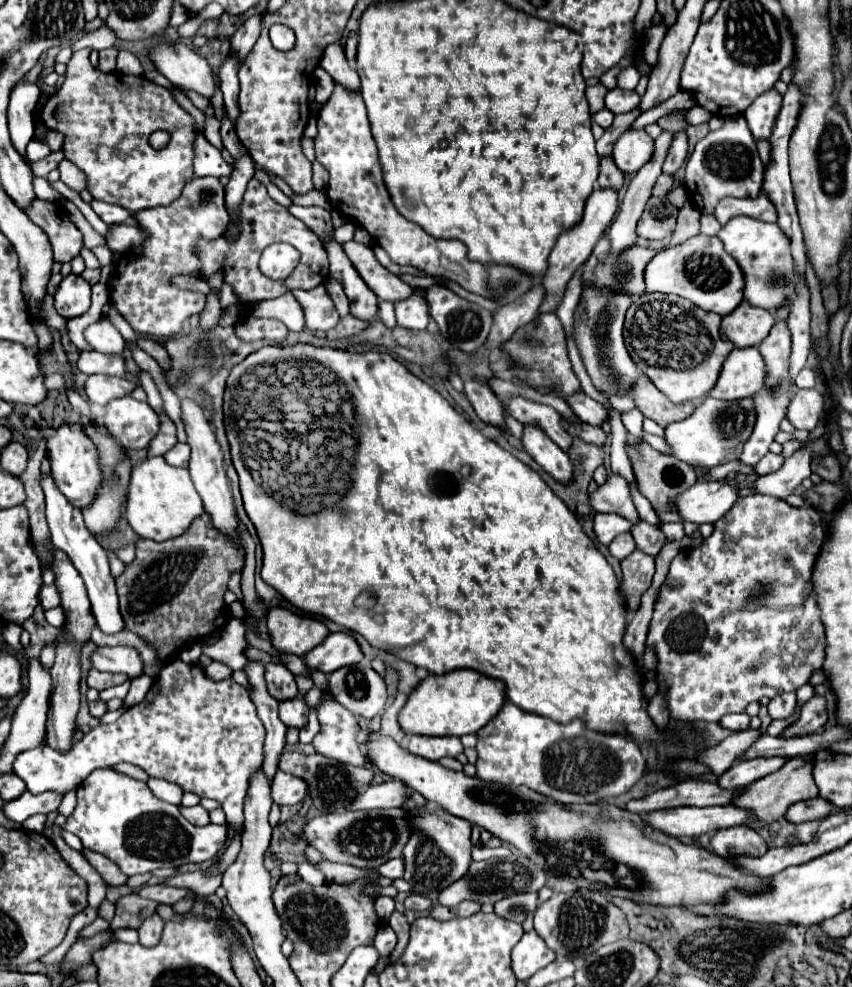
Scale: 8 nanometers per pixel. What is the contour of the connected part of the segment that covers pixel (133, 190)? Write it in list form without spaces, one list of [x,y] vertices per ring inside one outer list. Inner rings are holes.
[[[88,48],[82,49],[82,51],[74,53],[72,59],[68,61],[66,83],[60,87],[60,91],[54,95],[50,95],[50,97],[46,99],[46,103],[44,103],[44,107],[40,109],[40,117],[42,117],[44,125],[46,125],[50,131],[58,131],[58,133],[64,135],[64,145],[62,145],[64,159],[72,161],[78,169],[84,171],[84,175],[86,175],[86,189],[90,191],[90,195],[92,195],[94,199],[104,201],[104,203],[120,205],[120,207],[124,207],[124,209],[128,209],[128,211],[132,211],[132,213],[142,211],[142,209],[152,209],[152,207],[158,207],[158,205],[170,205],[174,199],[180,197],[184,185],[194,179],[194,167],[192,167],[194,141],[196,141],[196,131],[194,131],[194,129],[196,129],[196,121],[194,121],[194,117],[192,117],[190,113],[186,113],[186,111],[180,107],[180,103],[174,99],[174,93],[172,93],[170,89],[160,87],[160,85],[148,81],[146,77],[134,77],[134,75],[125,75],[120,72],[100,73],[98,69],[94,69],[94,67],[90,65],[89,55],[91,51],[92,50]],[[158,129],[168,131],[168,133],[170,133],[170,141],[168,141],[168,145],[166,145],[164,149],[154,151],[154,149],[150,147],[150,143],[148,143],[148,137],[150,137],[150,133],[154,133],[154,131],[158,131]]]

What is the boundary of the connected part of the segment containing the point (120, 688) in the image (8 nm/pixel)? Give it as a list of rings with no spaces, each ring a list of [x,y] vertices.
[[[130,680],[126,681],[121,685],[113,686],[101,691],[99,693],[99,699],[105,702],[108,702],[113,698],[119,698],[123,700],[126,697],[129,689],[130,689]]]

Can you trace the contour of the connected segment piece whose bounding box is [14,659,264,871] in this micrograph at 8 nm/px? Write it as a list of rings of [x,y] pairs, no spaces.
[[[182,659],[168,661],[160,673],[154,677],[154,683],[150,691],[146,693],[144,701],[124,711],[116,723],[110,725],[98,725],[90,733],[86,733],[70,753],[54,753],[48,745],[42,745],[38,749],[30,749],[26,753],[20,753],[14,761],[14,773],[24,779],[30,793],[38,795],[44,791],[54,791],[60,795],[66,795],[68,791],[74,791],[80,787],[80,783],[96,769],[114,767],[116,763],[132,763],[144,769],[150,777],[166,779],[170,783],[180,785],[184,791],[192,791],[200,797],[216,799],[222,803],[222,809],[226,813],[228,825],[236,831],[236,837],[228,845],[228,849],[222,853],[218,863],[212,865],[212,869],[224,871],[230,861],[238,855],[240,845],[240,833],[242,833],[242,805],[246,797],[246,785],[250,785],[252,773],[256,773],[262,765],[262,737],[264,737],[264,725],[256,713],[254,703],[250,701],[248,689],[238,685],[234,679],[222,679],[214,681],[206,675],[204,667],[200,665],[188,665]]]

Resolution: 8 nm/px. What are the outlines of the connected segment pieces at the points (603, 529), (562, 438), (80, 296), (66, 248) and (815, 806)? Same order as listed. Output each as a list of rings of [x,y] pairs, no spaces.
[[[596,513],[594,515],[594,535],[602,545],[608,545],[618,533],[630,531],[630,523],[624,517],[610,515],[610,513]]]
[[[516,395],[506,401],[506,411],[522,425],[536,425],[538,429],[542,429],[562,451],[570,449],[572,439],[566,433],[566,429],[562,429],[562,425],[560,425],[562,417],[556,409]]]
[[[70,273],[58,285],[54,301],[56,301],[54,303],[56,311],[62,317],[66,317],[66,319],[78,317],[78,315],[86,313],[90,307],[90,283],[82,275]]]
[[[34,199],[26,207],[26,215],[42,227],[46,233],[52,251],[54,251],[54,261],[66,263],[72,257],[80,255],[82,249],[82,233],[80,229],[70,221],[68,211],[64,209],[62,203],[52,203],[52,201],[42,201]]]
[[[814,797],[814,799],[806,799],[806,801],[798,801],[798,803],[790,805],[784,819],[792,821],[792,823],[802,823],[802,821],[826,817],[826,815],[830,815],[830,811],[832,811],[830,803],[826,803],[822,797]]]

